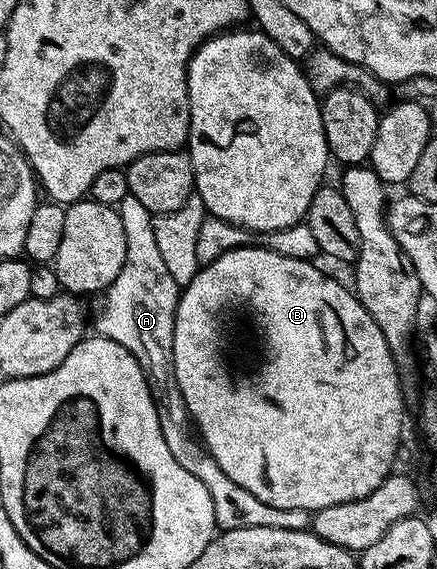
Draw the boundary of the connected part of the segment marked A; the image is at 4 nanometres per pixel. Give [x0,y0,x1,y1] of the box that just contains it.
[93,194,312,532]

